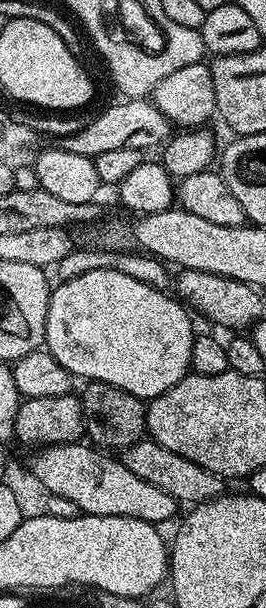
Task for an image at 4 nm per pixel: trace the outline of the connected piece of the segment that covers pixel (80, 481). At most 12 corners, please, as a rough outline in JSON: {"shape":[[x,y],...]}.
{"shape":[[89,443],[36,450],[33,477],[82,513],[160,526],[171,495]]}

